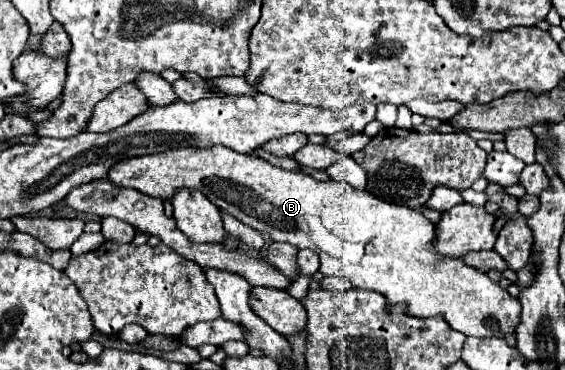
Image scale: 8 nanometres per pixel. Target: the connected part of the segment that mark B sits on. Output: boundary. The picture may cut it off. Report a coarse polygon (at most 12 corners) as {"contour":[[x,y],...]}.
{"contour":[[226,146],[116,162],[170,200],[200,190],[324,276],[466,336],[520,302],[430,250],[434,224],[346,182]]}

